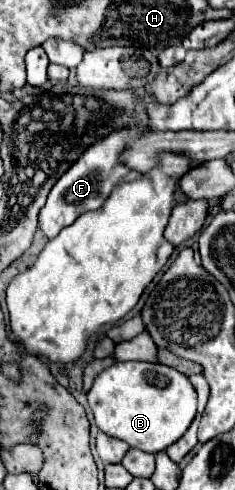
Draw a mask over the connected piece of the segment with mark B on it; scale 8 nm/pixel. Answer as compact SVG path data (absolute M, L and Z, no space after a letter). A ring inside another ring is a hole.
M117 362L103 370L87 392L87 400L101 432L149 454L177 442L197 414L197 392L189 378L169 366L149 362Z

